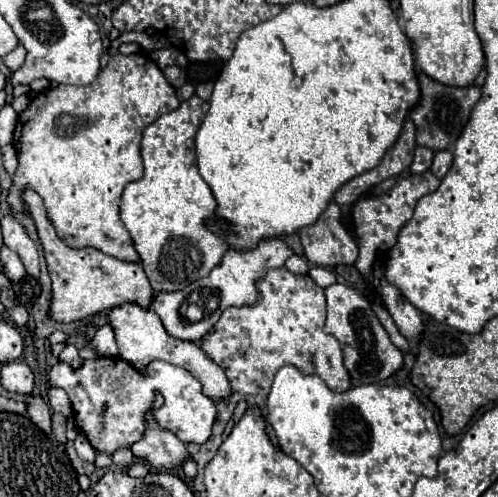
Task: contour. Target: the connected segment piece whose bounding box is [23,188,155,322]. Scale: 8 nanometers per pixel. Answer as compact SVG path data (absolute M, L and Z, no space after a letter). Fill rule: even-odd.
M25 188L23 202L27 204L27 210L31 218L35 220L45 258L49 276L53 280L53 304L51 314L57 322L73 322L81 320L85 316L93 316L97 312L107 312L109 308L117 308L117 304L141 304L141 308L151 308L155 290L149 284L149 278L145 276L145 270L141 264L135 262L123 262L119 258L107 256L97 248L69 248L55 232L55 226L47 218L43 200L37 192L31 188Z

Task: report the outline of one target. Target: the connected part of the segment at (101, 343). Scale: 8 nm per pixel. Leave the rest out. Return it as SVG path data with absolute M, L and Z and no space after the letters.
M109 324L101 326L93 338L93 342L89 342L89 348L95 348L101 356L117 356L117 342L115 342L115 332Z

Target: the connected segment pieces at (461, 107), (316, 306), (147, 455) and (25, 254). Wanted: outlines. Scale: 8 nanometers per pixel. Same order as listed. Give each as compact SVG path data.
M419 74L419 86L421 86L421 104L415 106L409 114L417 128L417 144L427 146L433 152L449 150L463 132L473 106L481 98L481 90L477 86L469 86L469 88L443 86L425 74Z
M277 268L277 270L269 270L267 274L265 274L265 278L261 278L259 282L257 282L257 290L259 290L259 294L261 294L261 300L255 304L255 306L239 306L239 308L227 308L223 314L221 314L221 318L219 318L219 322L215 324L215 328L201 340L201 348L203 348L203 352L217 364L217 366L221 366L223 370L225 370L225 374L227 374L227 378L229 378L229 382L231 382L231 388L233 388L233 392L239 392L239 394L261 394L261 396L267 396L269 394L269 390L271 390L271 384L273 384L273 376L275 376L275 372L279 370L279 368L283 368L283 366L287 366L287 364L291 364L291 366L295 366L295 368L299 368L301 372L305 372L305 374L315 374L315 376L319 376L333 392L347 392L353 384L351 384L351 376L349 376L349 372L347 372L347 368L345 368L345 364L343 364L343 354L341 354L341 346L339 346L339 342L337 342L337 338L335 336L329 336L325 330L323 330L323 326L325 326L325 292L323 292L323 288L319 288L307 274L291 274L287 268Z
M145 412L145 432L139 442L131 446L133 454L145 458L155 468L175 468L181 466L187 458L185 444L173 436L173 432L161 428L157 420L153 420L153 412Z
M5 214L1 220L1 230L3 230L3 244L17 252L25 264L25 270L29 276L37 278L39 276L39 254L35 242L29 238L25 232L23 224L15 214Z

